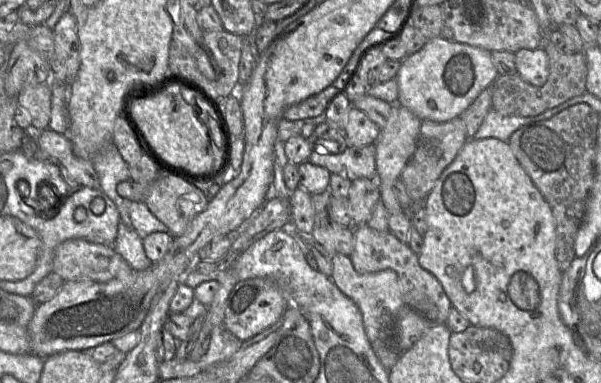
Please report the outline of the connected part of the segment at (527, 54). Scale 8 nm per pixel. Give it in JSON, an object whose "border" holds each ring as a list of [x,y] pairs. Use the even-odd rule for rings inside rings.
{"border":[[[543,48],[521,49],[514,53],[516,74],[534,86],[543,86],[548,78],[548,58]]]}

